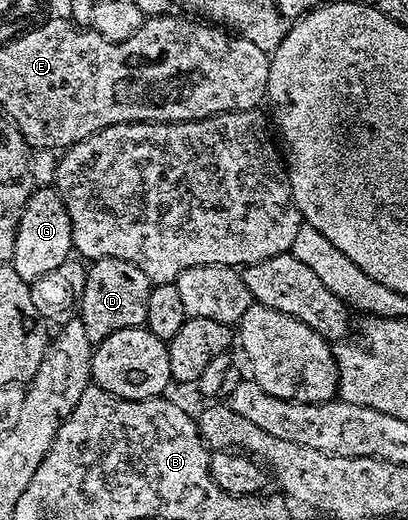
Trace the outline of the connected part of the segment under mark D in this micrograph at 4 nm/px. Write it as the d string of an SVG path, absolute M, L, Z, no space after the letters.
M119 258L97 259L87 269L86 287L80 307L80 317L91 343L98 344L109 334L117 335L119 332L130 332L135 328L145 327L151 291L150 277L136 263L125 262Z

